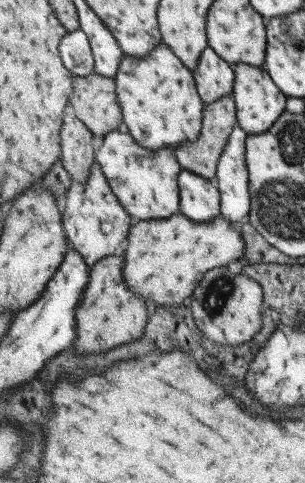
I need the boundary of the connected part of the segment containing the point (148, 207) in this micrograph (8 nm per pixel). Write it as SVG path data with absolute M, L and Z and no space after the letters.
M118 130L103 136L102 146L95 153L102 172L117 200L130 216L142 220L167 219L179 212L178 176L183 169L176 159L175 149L162 147L150 150L136 143L130 133Z

